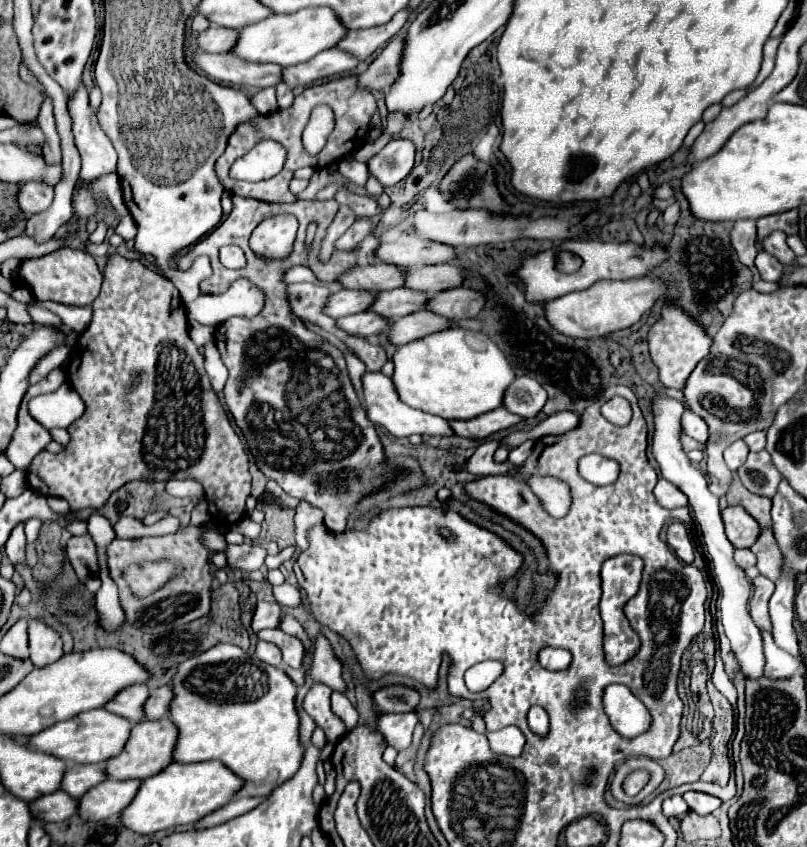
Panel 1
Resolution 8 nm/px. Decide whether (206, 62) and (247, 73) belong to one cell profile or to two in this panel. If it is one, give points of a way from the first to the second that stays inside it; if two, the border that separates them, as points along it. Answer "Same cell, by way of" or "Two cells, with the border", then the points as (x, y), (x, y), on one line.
Same cell, by way of (227, 76)

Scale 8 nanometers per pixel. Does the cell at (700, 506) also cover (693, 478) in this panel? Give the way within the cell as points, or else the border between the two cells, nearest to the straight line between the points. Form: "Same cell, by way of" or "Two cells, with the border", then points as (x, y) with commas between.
Same cell, by way of (699, 492)

